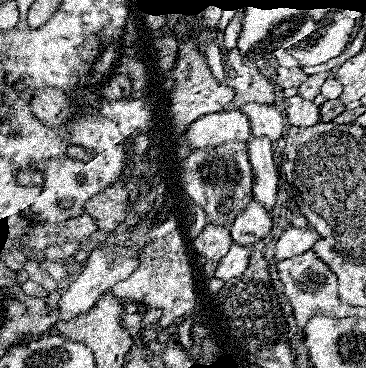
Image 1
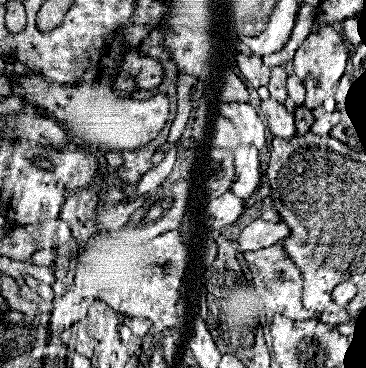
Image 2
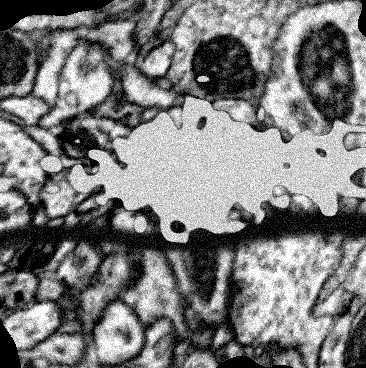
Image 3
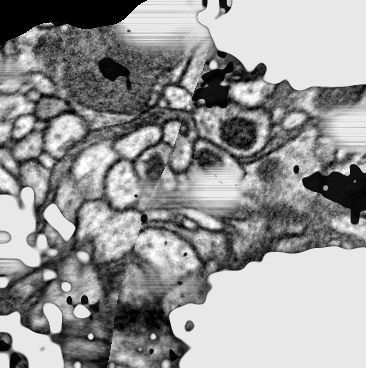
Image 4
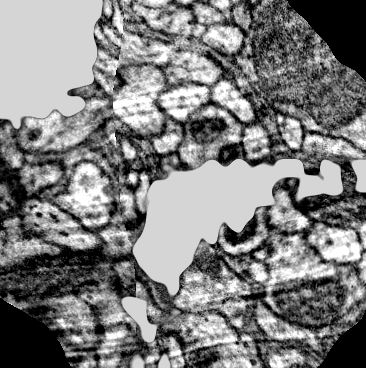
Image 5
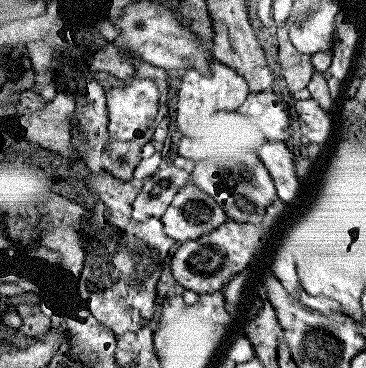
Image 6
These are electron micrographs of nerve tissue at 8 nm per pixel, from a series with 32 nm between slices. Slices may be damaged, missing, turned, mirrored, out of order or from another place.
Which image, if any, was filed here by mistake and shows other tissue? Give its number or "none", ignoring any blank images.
3

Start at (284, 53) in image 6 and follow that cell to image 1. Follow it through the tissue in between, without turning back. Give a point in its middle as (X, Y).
(291, 78)

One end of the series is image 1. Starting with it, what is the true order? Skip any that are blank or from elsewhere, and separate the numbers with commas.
1, 2, 4, 5, 6

